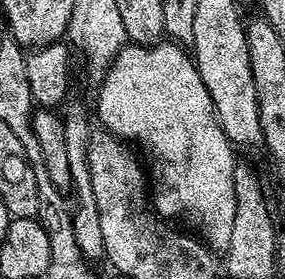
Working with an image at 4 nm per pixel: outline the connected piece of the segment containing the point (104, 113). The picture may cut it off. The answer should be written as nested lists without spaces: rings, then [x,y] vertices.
[[[162,40],[150,47],[126,44],[113,57],[109,69],[100,79],[101,91],[97,94],[95,118],[117,138],[134,138],[138,146],[136,149],[143,158],[145,153],[153,209],[166,220],[182,218],[186,222],[184,225],[195,232],[210,250],[223,252],[231,244],[231,231],[235,229],[235,147],[219,124],[211,96],[197,71],[197,63],[181,50],[184,49],[172,40]]]

